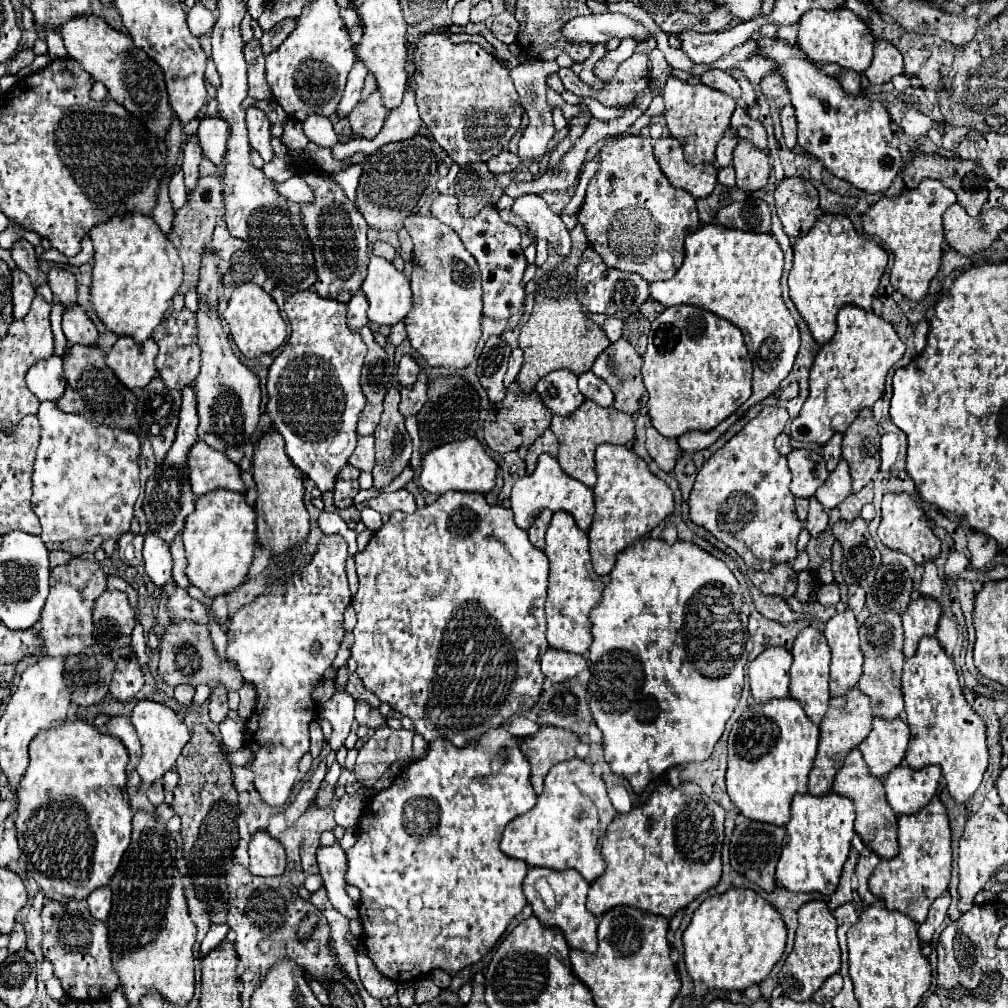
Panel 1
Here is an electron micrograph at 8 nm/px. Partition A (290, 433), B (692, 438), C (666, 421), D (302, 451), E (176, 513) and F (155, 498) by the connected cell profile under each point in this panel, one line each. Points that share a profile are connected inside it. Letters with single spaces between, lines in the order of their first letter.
A D
B
C
E F

